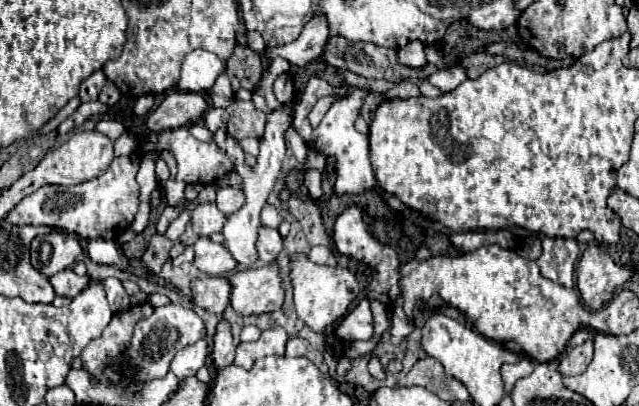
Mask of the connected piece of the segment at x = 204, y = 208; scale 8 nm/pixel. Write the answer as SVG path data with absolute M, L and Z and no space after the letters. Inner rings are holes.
M201 204L191 214L193 230L199 236L211 236L215 232L221 232L225 222L227 222L227 216L223 212L219 212L219 208L215 204Z

